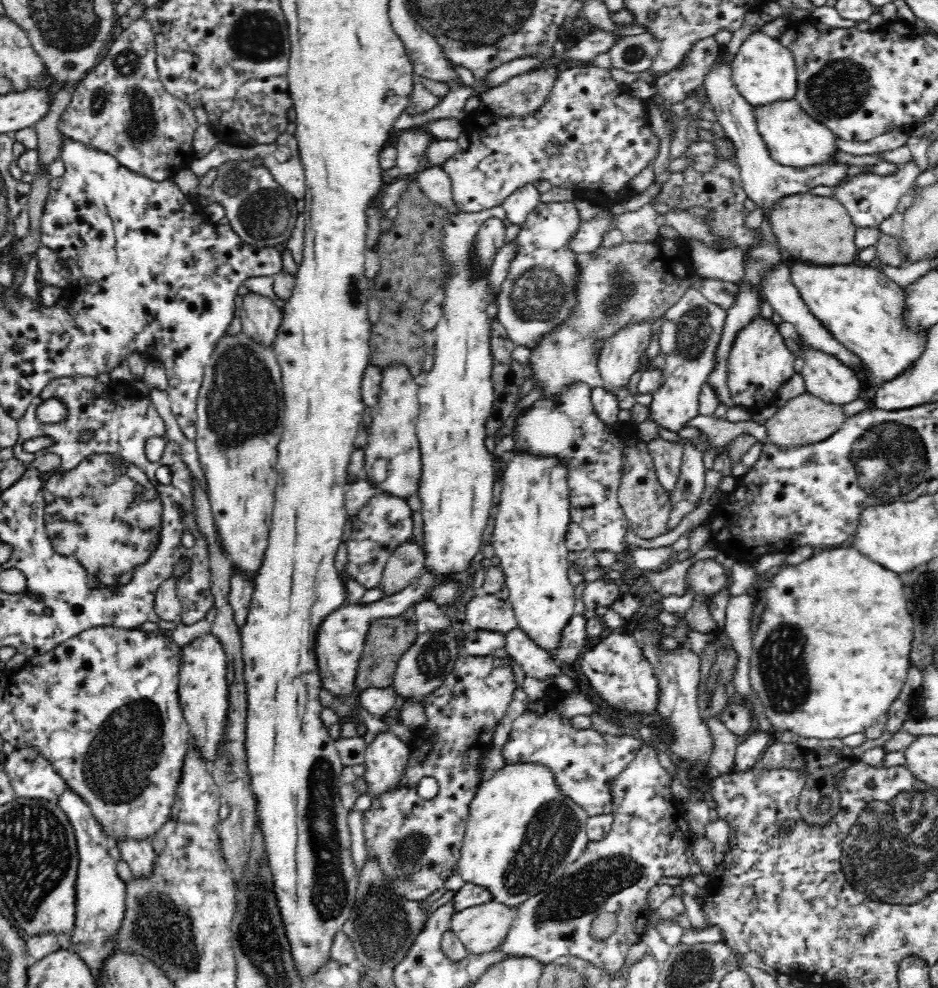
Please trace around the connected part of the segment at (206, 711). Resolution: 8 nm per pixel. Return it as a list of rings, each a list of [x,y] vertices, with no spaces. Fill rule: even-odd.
[[[211,632],[195,638],[188,645],[181,646],[179,701],[190,729],[189,733],[197,740],[197,744],[201,744],[202,755],[209,763],[214,760],[218,751],[229,706],[226,658],[220,641]]]

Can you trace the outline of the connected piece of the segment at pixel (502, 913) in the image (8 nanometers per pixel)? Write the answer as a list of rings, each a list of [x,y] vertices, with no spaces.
[[[494,900],[476,906],[468,906],[452,915],[450,930],[467,951],[484,954],[498,946],[512,926],[514,910]]]

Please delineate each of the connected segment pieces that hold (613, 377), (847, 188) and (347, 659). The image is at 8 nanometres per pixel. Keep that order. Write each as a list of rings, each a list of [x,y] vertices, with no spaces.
[[[652,322],[650,324],[630,325],[622,329],[614,338],[610,338],[604,344],[604,350],[599,355],[598,368],[601,377],[604,380],[604,390],[614,395],[618,400],[618,406],[622,410],[631,410],[632,406],[636,404],[634,394],[628,390],[628,382],[632,378],[632,374],[641,371],[644,366],[641,363],[642,357],[646,355],[648,346],[650,344],[650,337],[653,334]]]
[[[910,158],[906,164],[899,166],[898,170],[879,176],[878,174],[857,174],[848,182],[834,184],[834,199],[840,202],[857,228],[877,228],[884,219],[897,212],[897,205],[901,198],[910,193],[916,176],[920,174],[920,168],[914,158]]]
[[[423,572],[414,584],[409,584],[404,590],[393,594],[391,597],[384,597],[370,604],[350,604],[342,605],[340,609],[329,614],[322,621],[321,628],[318,629],[317,645],[317,665],[323,689],[328,690],[335,698],[352,697],[356,692],[357,668],[362,658],[365,638],[374,618],[400,617],[412,604],[422,602],[429,598],[429,594],[438,585],[447,583],[448,579],[455,576],[449,574],[434,574],[433,572]]]

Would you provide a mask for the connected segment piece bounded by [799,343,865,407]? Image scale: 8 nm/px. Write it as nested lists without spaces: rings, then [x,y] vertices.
[[[803,343],[799,353],[804,358],[801,371],[808,393],[824,402],[841,407],[856,398],[865,386],[863,377],[844,366],[832,355],[813,350]]]

